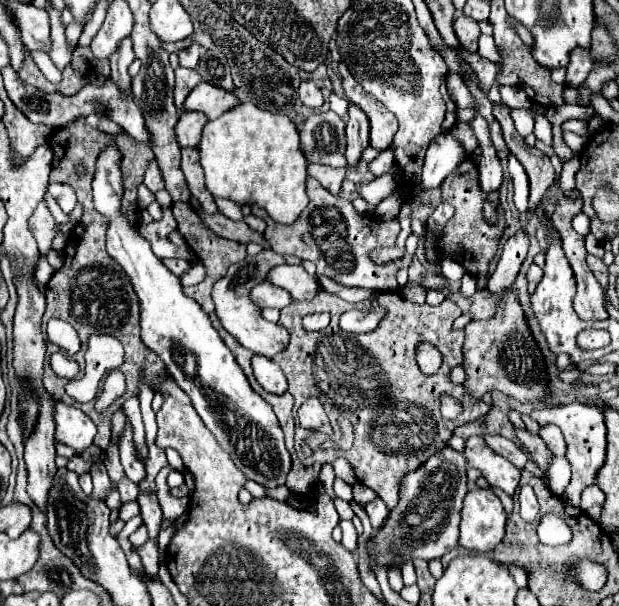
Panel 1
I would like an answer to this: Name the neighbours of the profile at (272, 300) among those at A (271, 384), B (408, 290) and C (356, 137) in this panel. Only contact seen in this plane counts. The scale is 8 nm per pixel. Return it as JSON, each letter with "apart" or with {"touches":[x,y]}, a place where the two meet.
{"A":"apart","B":"apart","C":"apart"}

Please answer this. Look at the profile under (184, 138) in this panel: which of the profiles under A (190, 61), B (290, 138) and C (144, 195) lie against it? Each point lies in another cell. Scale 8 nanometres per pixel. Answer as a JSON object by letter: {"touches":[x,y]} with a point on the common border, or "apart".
{"A":"apart","B":{"touches":[201,133]},"C":"apart"}

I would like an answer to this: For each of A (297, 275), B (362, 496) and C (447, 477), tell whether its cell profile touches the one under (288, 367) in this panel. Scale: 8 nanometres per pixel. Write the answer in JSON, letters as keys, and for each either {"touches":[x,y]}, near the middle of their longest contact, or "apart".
{"A":{"touches":[307,300]},"B":{"touches":[368,487]},"C":{"touches":[412,470]}}

